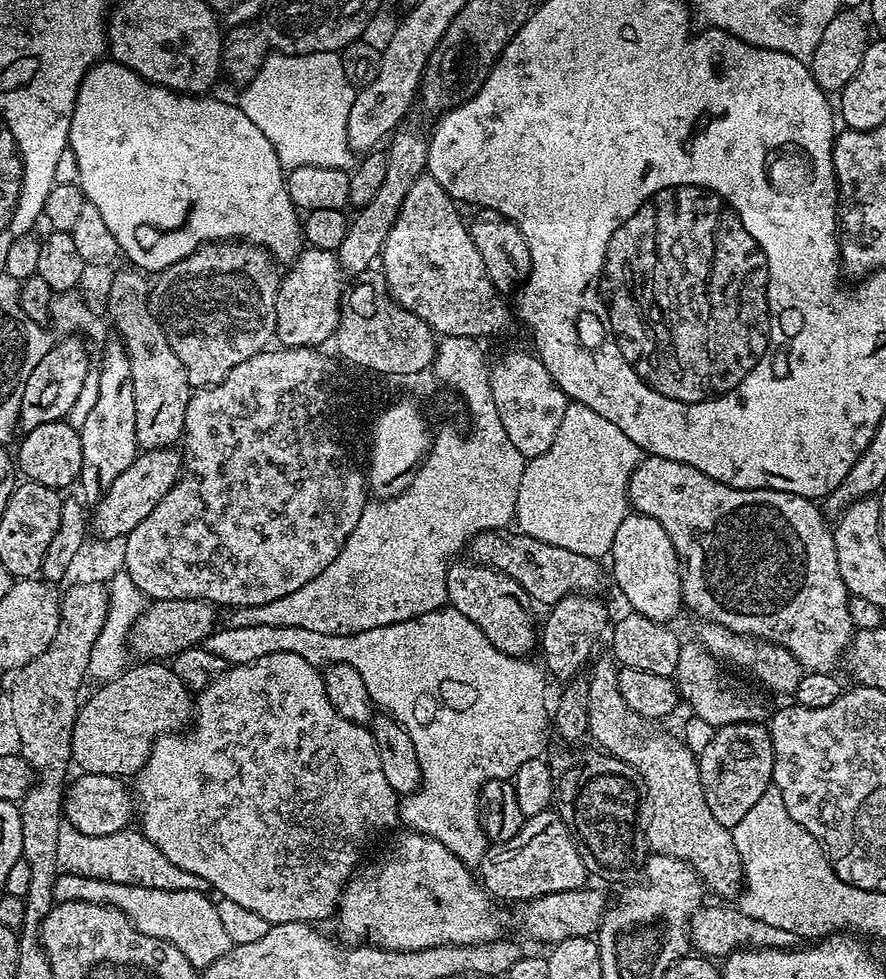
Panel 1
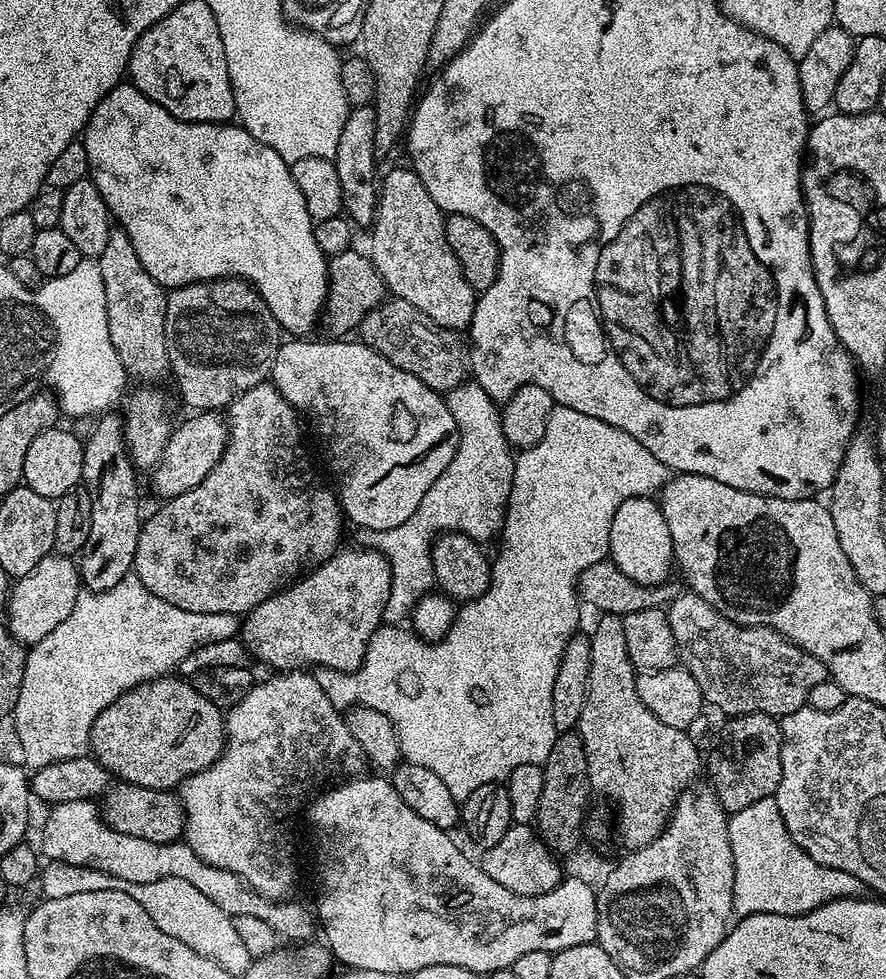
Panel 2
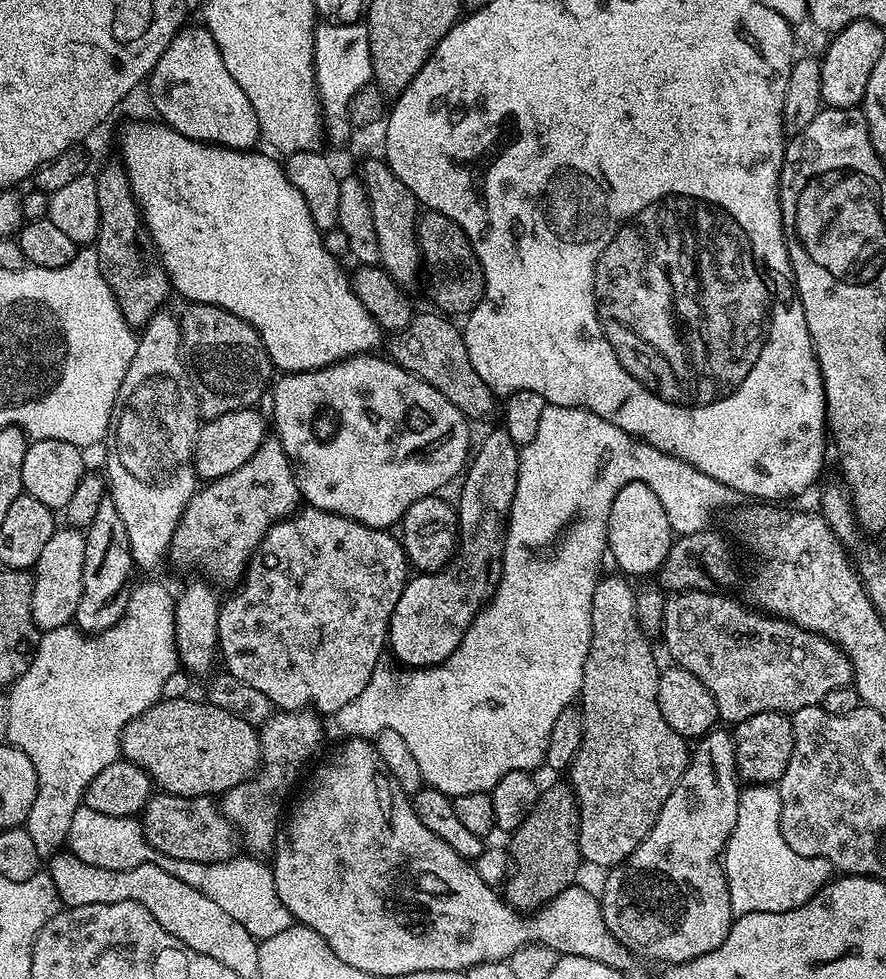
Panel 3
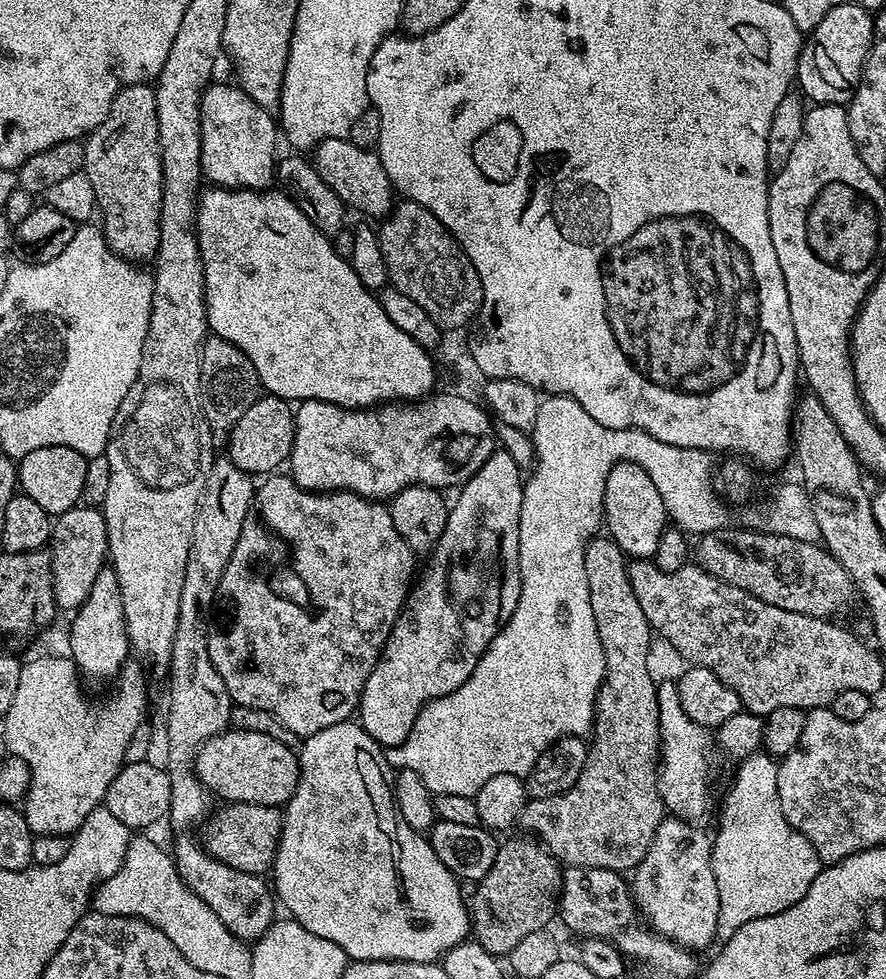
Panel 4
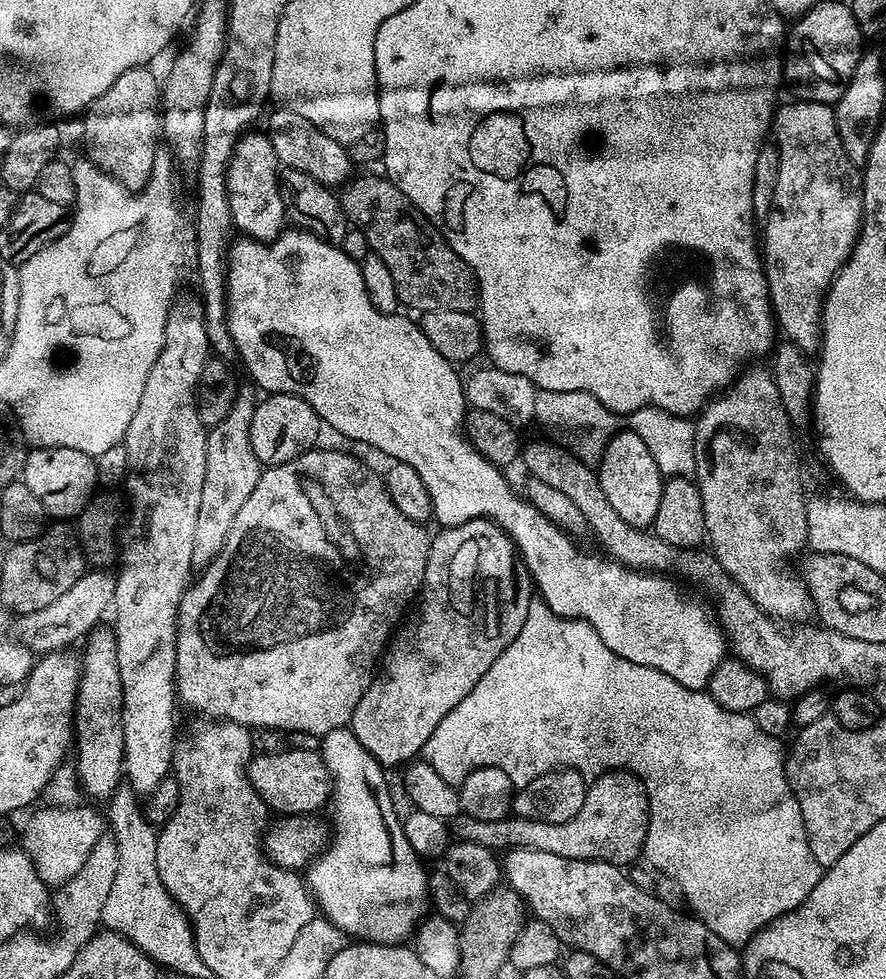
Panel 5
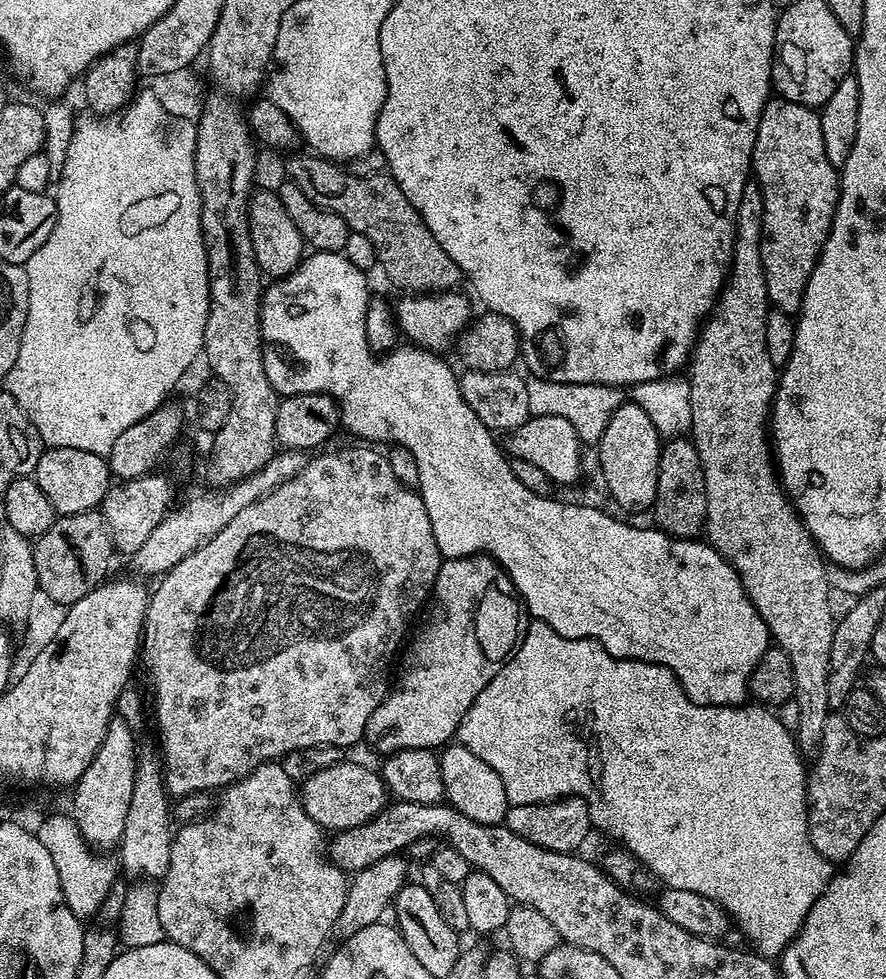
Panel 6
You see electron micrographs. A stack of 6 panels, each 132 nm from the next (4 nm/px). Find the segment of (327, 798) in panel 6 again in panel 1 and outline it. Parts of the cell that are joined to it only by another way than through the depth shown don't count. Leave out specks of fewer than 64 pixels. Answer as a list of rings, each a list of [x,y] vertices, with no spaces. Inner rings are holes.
[[[164,662],[133,663],[97,688],[100,689],[76,711],[72,764],[80,767],[81,773],[135,777],[146,762],[153,742],[159,736],[179,733],[194,716],[193,693]]]

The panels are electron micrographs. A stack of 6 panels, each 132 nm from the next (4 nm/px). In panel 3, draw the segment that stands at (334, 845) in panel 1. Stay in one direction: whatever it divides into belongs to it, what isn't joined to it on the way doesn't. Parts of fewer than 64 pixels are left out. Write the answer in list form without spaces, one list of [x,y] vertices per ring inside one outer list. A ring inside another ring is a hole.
[[[311,710],[303,712],[277,711],[259,729],[262,763],[252,779],[223,793],[222,811],[236,825],[242,844],[251,855],[264,858],[276,847],[276,834],[285,815],[284,799],[296,784],[304,763],[315,754],[324,740],[321,717]]]

